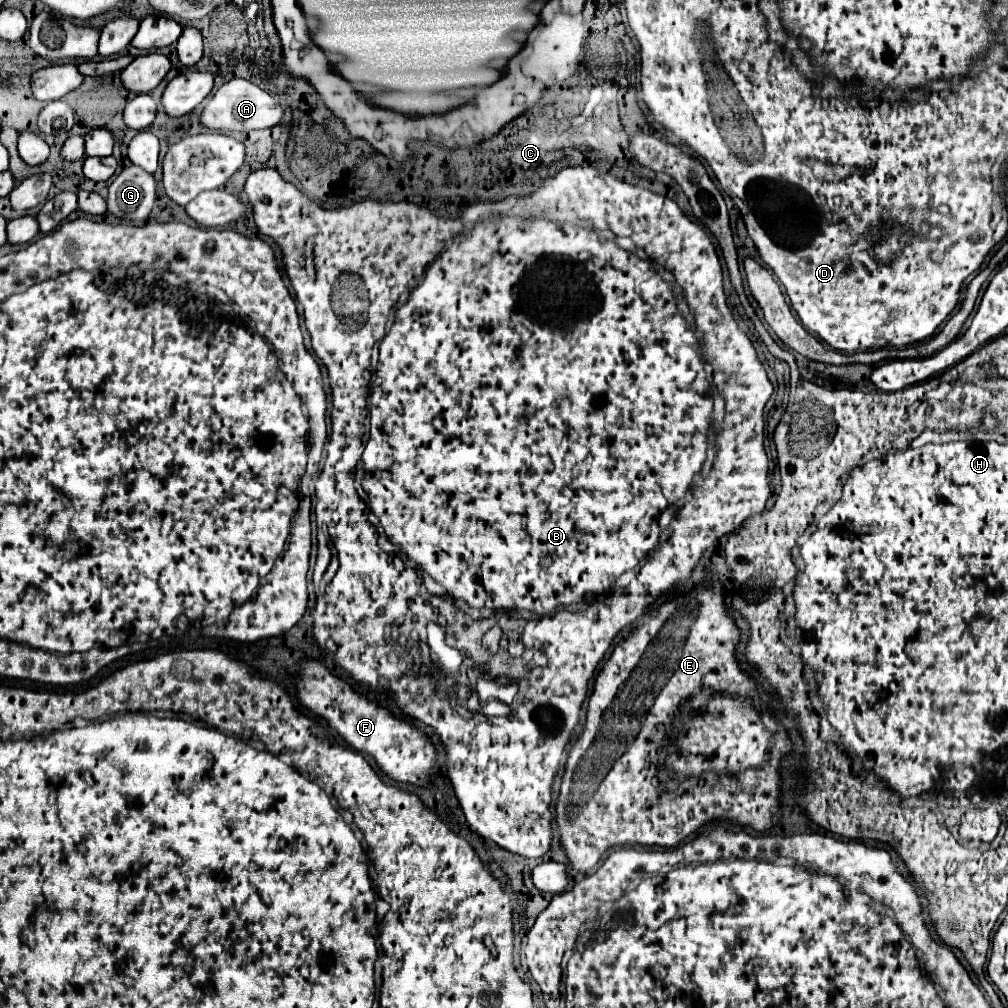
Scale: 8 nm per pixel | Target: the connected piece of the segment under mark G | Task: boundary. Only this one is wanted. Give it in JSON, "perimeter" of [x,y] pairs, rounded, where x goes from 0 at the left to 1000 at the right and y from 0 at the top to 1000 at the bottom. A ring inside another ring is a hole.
{"perimeter":[[[136,165],[122,167],[108,183],[104,196],[106,212],[120,218],[142,220],[154,202],[154,190],[154,177],[148,171]]]}

